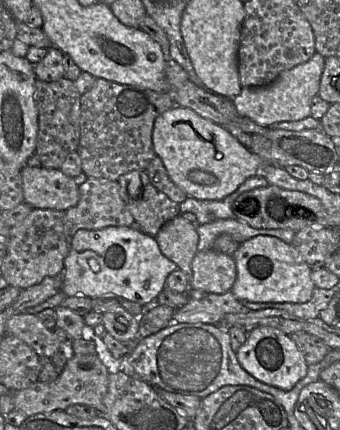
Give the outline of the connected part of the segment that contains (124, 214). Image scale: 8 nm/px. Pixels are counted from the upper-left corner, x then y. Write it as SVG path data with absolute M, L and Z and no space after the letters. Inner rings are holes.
M89 177L79 185L80 199L76 206L67 209L64 215L64 234L70 244L80 229L100 230L110 226L132 226L135 219L120 195L118 181Z

